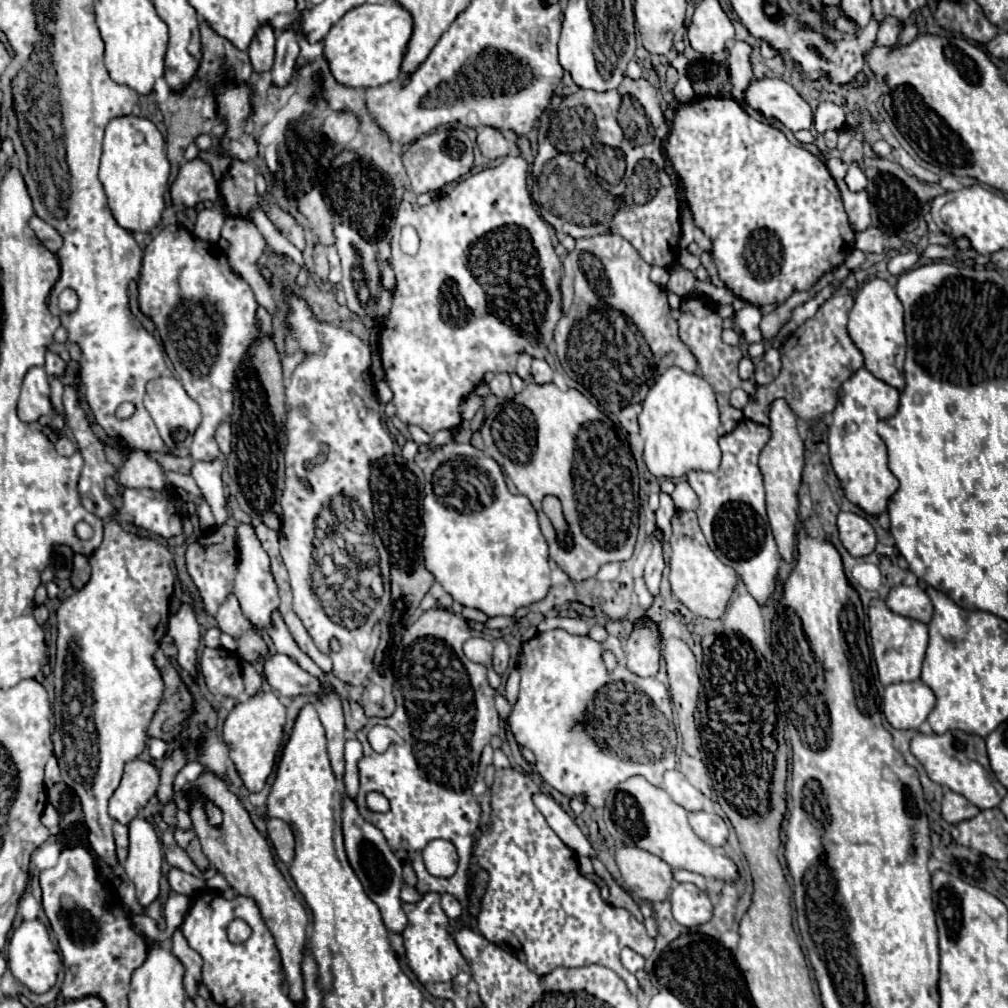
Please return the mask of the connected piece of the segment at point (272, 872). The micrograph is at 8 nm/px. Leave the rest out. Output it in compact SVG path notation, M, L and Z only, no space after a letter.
M203 773L195 783L193 789L199 789L205 797L209 797L221 811L223 811L223 825L211 827L205 819L205 811L201 807L201 803L195 803L189 811L191 821L193 821L193 831L197 833L199 841L203 843L203 853L207 855L207 859L211 861L213 867L217 867L229 887L243 897L249 897L257 903L261 917L267 925L267 929L271 931L275 945L281 953L281 963L283 963L283 971L285 971L285 981L289 985L289 999L295 1005L301 1005L305 1001L305 993L303 993L303 973L301 973L301 961L305 957L307 951L307 913L303 909L303 905L299 903L299 899L293 895L291 887L287 885L285 877L281 875L281 871L275 865L271 847L267 843L267 839L255 829L249 813L243 809L239 797L229 789L229 783L223 781L217 775L211 773Z

